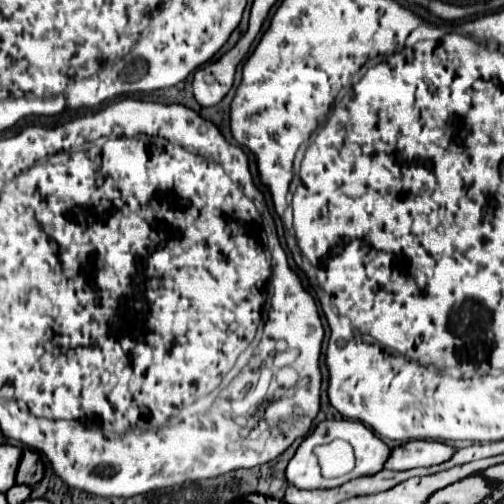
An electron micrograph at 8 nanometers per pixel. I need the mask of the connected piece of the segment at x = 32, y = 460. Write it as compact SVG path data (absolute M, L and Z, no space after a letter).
M23 450L21 462L17 466L15 474L15 484L25 484L25 486L35 486L43 478L43 464L37 452Z

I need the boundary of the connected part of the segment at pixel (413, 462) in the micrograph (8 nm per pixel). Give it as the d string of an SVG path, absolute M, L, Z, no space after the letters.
M409 440L391 450L391 456L385 460L383 468L387 470L409 470L417 466L433 466L451 458L455 448L433 442L433 440Z

